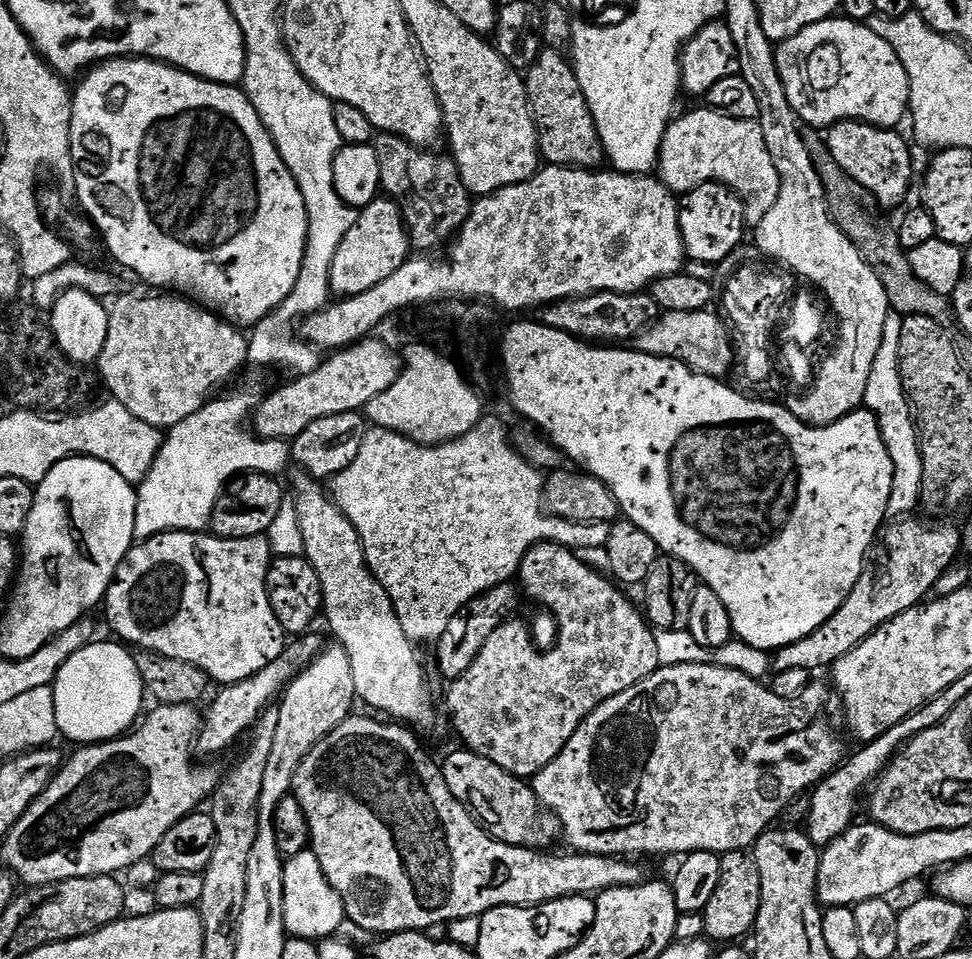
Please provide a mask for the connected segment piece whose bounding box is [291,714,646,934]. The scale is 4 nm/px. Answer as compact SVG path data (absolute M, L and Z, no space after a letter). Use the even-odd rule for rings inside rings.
M352 714L347 720L342 721L337 728L329 733L328 736L324 737L322 741L319 741L315 747L305 756L304 760L301 761L297 767L295 775L292 777L292 789L296 800L302 806L302 814L306 814L306 822L308 823L308 839L310 841L310 851L315 854L318 858L318 862L322 866L322 874L326 874L326 878L330 882L330 886L334 886L334 890L338 890L338 894L342 898L344 903L344 914L349 921L352 920L361 928L364 932L380 932L379 934L391 934L393 932L415 932L417 930L425 930L426 928L433 926L435 923L446 923L451 924L452 921L464 918L470 918L471 916L481 917L484 913L488 912L492 908L498 906L518 906L519 908L526 908L529 906L535 906L537 904L545 904L551 900L561 900L567 896L590 896L597 897L600 893L610 890L611 888L617 888L618 886L634 886L635 884L645 883L646 876L644 872L639 868L639 863L633 862L628 858L617 858L615 856L589 856L587 854L567 854L568 856L548 856L552 854L545 854L543 851L534 848L519 848L518 846L510 846L506 842L496 840L484 829L480 823L478 823L473 817L471 812L467 808L463 808L458 802L458 798L454 798L454 794L450 794L450 790L444 783L434 784L434 790L436 795L430 792L430 788L412 788L412 743L417 740L417 737L413 735L407 727L401 726L396 722L385 722L383 719L380 720L367 720L364 716L358 716L358 714Z

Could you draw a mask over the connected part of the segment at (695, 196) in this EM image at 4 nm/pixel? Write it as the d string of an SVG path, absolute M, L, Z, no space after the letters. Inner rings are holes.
M703 184L694 190L683 193L680 200L680 229L684 254L689 261L697 260L700 264L720 264L744 240L744 228L749 227L748 219L744 213L744 203L740 197L725 184Z

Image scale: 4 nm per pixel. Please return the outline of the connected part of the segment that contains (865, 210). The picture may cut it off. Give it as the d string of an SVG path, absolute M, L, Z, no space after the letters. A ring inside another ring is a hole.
M813 139L810 147L812 149L812 161L818 170L820 181L824 183L824 197L828 200L828 211L832 220L843 230L849 242L860 251L865 262L880 276L882 286L886 290L889 309L893 312L899 312L905 318L910 316L925 316L939 324L945 326L951 325L954 320L954 313L949 297L930 290L930 286L926 286L926 282L922 282L914 274L914 270L908 261L906 250L900 245L900 233L894 227L894 224L891 224L884 217L887 215L878 207L874 194L870 194L870 190L866 190L866 186L862 186L862 182L854 182L854 178L850 178L850 174L846 174L842 170L842 166L838 166L838 162L834 162L827 143L823 139L816 141Z

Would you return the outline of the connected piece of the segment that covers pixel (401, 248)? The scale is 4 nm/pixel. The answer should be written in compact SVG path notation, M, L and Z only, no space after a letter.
M378 198L357 215L354 226L342 238L342 246L338 246L338 254L334 254L334 266L330 270L332 292L340 298L362 294L378 286L378 282L386 282L409 256L408 225L404 223L400 205L391 198Z

